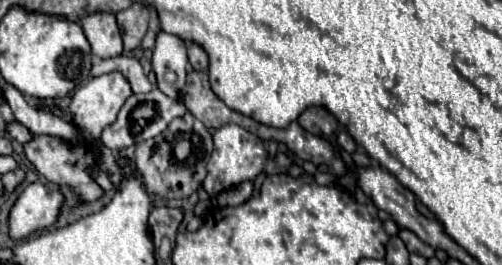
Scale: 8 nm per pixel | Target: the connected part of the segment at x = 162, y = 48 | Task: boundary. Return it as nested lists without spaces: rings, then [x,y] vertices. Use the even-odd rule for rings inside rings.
[[[159,33],[157,43],[153,49],[153,71],[157,73],[157,85],[159,89],[169,95],[177,97],[181,87],[185,85],[185,69],[187,69],[187,45],[183,39],[169,35],[169,33]],[[167,73],[175,73],[175,81],[167,81]]]

